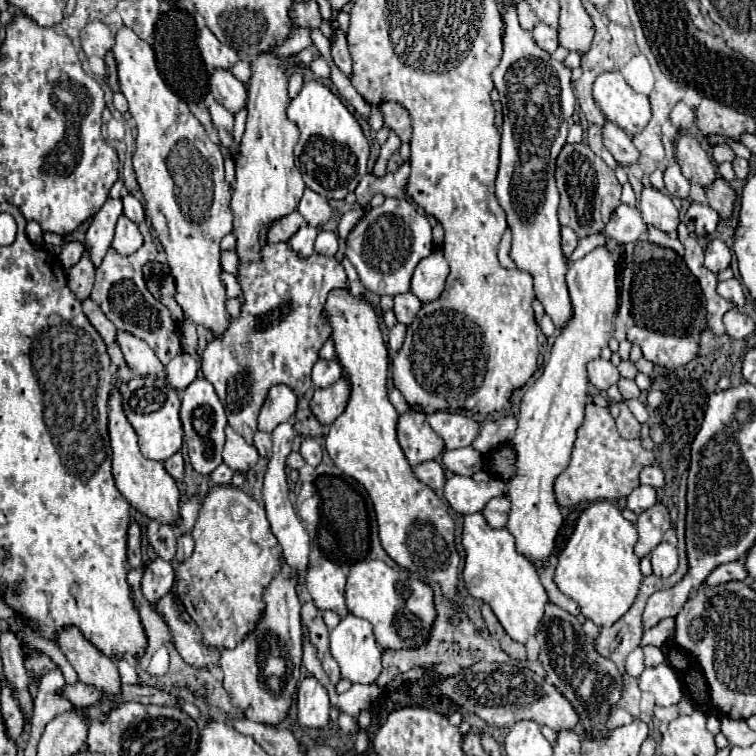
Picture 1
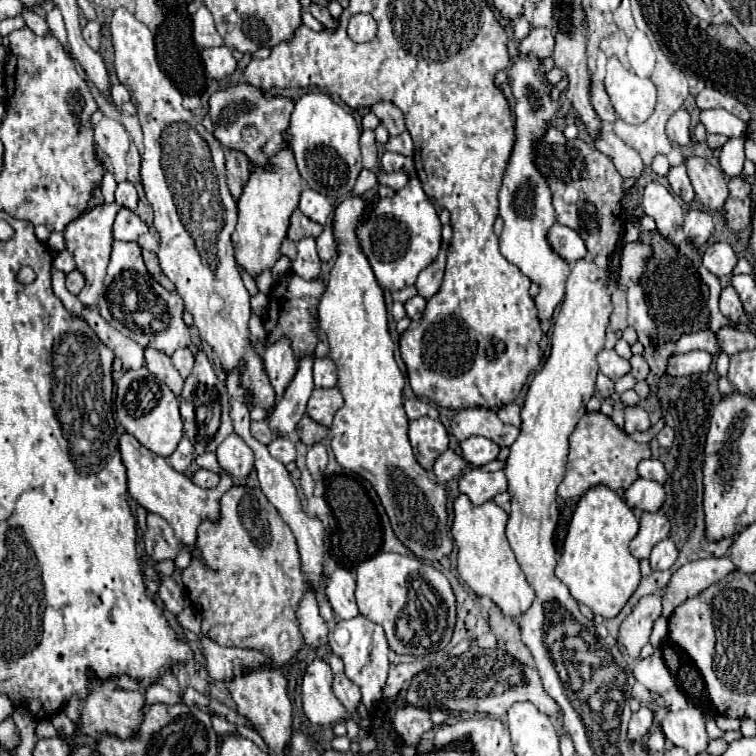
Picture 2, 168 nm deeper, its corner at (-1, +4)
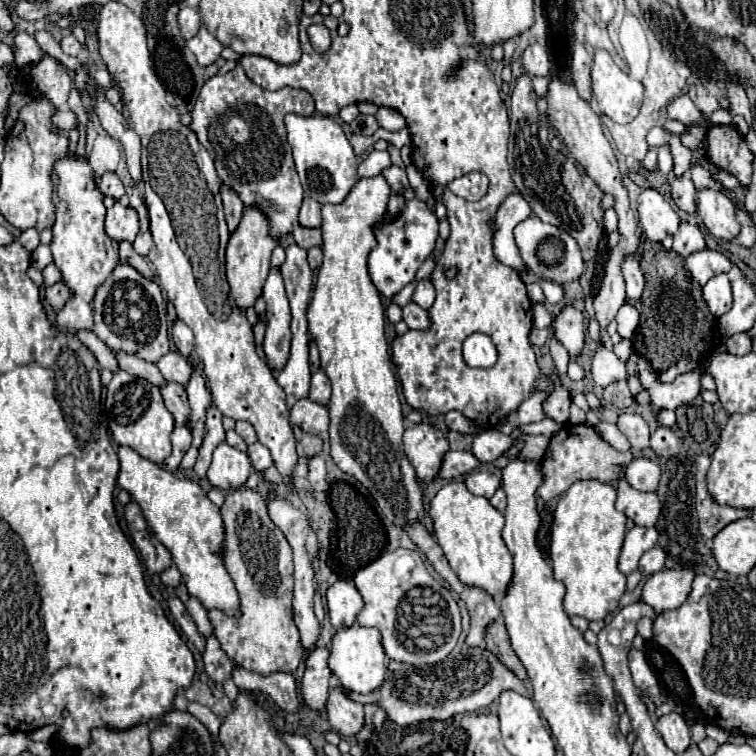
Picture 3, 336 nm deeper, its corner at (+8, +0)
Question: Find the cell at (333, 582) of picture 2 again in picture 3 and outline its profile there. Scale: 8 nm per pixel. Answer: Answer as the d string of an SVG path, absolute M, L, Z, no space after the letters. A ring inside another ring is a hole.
M338 581L326 593L330 621L336 629L346 629L356 623L356 615L364 607L364 599L352 581Z

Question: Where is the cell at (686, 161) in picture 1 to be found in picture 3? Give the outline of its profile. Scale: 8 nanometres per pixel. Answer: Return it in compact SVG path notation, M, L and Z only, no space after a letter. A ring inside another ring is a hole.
M698 191L698 217L704 221L706 229L722 241L732 241L740 233L736 205L722 191Z

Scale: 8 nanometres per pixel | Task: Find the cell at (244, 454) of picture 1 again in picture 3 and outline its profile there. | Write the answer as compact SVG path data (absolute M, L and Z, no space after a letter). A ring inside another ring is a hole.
M222 443L214 451L206 479L212 487L220 491L230 491L242 487L250 473L252 473L252 465L248 455Z

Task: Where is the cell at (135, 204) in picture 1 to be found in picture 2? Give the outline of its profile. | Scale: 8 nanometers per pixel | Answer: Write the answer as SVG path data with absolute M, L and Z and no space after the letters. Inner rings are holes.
M129 181L117 185L117 191L115 191L115 203L117 203L117 205L135 211L135 209L137 209L137 201L139 201L137 189L135 189Z

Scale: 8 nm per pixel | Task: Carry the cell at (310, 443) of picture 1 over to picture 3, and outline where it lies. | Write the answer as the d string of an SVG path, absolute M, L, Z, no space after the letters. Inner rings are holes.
M320 455L310 459L310 473L308 473L308 479L310 479L310 485L312 485L314 491L318 491L318 493L328 491L330 483L328 483L328 477L326 477L326 463L324 463L324 459L322 459Z

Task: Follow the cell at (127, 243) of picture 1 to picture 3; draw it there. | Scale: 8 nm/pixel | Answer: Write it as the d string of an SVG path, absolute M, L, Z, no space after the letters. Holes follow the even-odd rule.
M118 201L108 209L106 215L106 233L114 241L132 243L138 235L138 213L132 207L124 207Z

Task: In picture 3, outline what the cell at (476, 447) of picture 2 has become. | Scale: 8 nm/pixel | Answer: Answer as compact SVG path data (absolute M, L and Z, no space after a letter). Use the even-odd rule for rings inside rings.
M490 429L478 433L472 445L472 453L478 457L480 463L490 463L502 457L508 449L512 449L512 445L514 445L512 435L504 435L498 429Z

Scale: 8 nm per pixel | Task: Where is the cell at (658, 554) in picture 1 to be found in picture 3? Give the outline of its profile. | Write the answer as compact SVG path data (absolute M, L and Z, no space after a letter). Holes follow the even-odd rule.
M654 547L642 555L638 569L644 575L652 575L652 573L660 571L662 567L664 567L664 551L660 547Z

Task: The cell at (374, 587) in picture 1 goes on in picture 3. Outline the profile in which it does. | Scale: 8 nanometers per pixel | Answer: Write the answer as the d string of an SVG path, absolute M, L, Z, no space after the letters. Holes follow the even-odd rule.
M396 549L394 553L382 553L378 561L372 561L356 573L354 583L364 597L358 623L362 627L376 627L382 633L384 653L392 661L434 665L456 647L462 629L458 603L452 593L428 573L418 551Z

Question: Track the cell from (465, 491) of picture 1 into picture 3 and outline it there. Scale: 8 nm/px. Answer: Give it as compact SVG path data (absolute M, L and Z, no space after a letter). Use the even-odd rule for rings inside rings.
M474 471L474 473L466 475L464 483L466 483L470 493L490 499L498 491L498 487L500 487L500 477L490 473L490 471Z

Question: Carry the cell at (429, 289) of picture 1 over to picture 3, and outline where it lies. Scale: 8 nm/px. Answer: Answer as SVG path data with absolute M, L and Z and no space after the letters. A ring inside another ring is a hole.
M424 279L424 281L420 281L416 285L414 295L412 295L412 301L418 303L420 307L424 307L424 309L430 309L432 303L434 303L434 297L436 297L436 293L434 293L434 287L432 287L430 279Z

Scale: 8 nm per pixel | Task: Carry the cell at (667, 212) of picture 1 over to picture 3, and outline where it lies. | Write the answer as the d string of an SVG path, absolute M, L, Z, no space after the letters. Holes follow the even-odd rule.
M644 189L638 197L638 217L644 235L650 241L662 241L668 235L676 235L680 217L672 205L656 189Z

